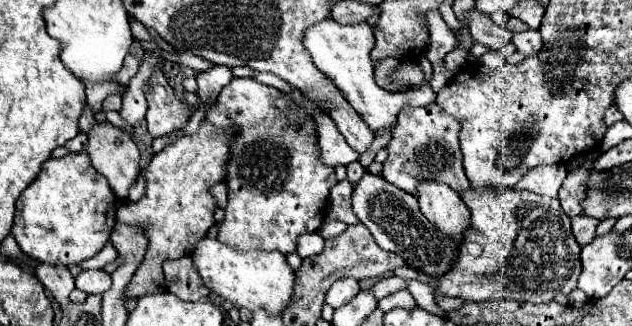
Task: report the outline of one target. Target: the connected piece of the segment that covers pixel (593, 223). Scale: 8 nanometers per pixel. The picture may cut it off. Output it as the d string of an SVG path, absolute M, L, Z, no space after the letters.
M579 215L579 217L573 219L573 235L581 243L581 247L595 239L597 225L599 225L599 219L593 219L593 217L587 217L587 215Z

